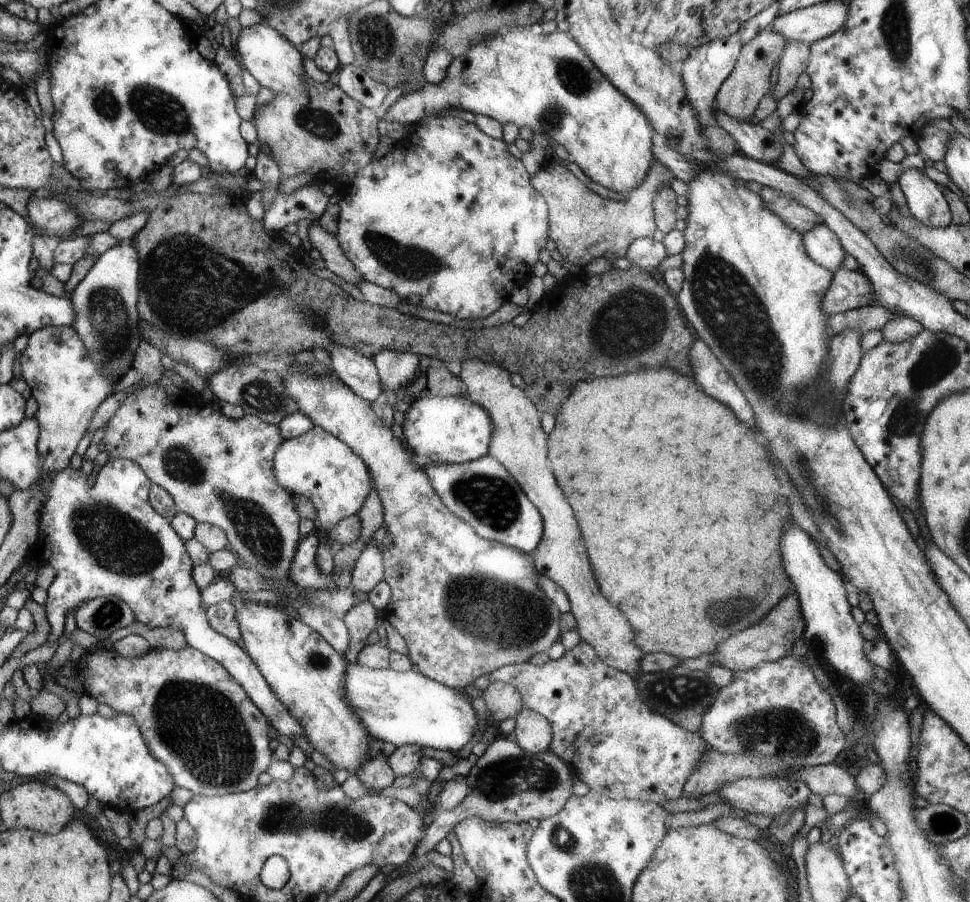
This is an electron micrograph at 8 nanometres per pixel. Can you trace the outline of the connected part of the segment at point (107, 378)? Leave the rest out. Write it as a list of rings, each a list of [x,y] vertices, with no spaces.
[[[46,325],[35,330],[29,335],[28,344],[20,356],[20,361],[24,382],[28,384],[30,394],[37,403],[34,418],[38,419],[40,425],[38,449],[42,465],[48,474],[58,474],[60,470],[64,470],[70,465],[70,459],[76,452],[76,446],[88,432],[88,426],[90,426],[90,420],[92,420],[96,408],[104,402],[107,396],[112,394],[112,385],[117,381],[110,374],[106,374],[106,370],[86,354],[86,348],[84,348],[80,336],[71,326]]]

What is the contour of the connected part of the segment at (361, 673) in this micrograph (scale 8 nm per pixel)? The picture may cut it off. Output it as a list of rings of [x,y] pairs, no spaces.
[[[347,663],[344,694],[352,710],[359,715],[360,722],[363,722],[368,734],[372,734],[374,739],[390,744],[392,748],[414,744],[429,749],[458,753],[463,746],[474,740],[474,734],[478,734],[480,730],[486,730],[486,726],[480,726],[480,720],[474,713],[470,700],[456,688],[444,686],[444,683],[436,682],[435,679],[414,672],[412,669],[404,672],[392,669],[373,669],[360,664]]]

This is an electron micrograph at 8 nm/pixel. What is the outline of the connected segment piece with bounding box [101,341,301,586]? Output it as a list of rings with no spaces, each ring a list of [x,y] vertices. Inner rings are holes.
[[[140,341],[132,367],[134,372],[144,376],[104,426],[101,441],[105,444],[104,450],[112,460],[128,459],[139,463],[151,479],[151,484],[165,488],[171,494],[179,512],[191,516],[197,523],[221,528],[227,534],[232,552],[242,558],[241,564],[256,570],[270,582],[286,582],[288,586],[296,586],[290,577],[290,568],[300,544],[298,522],[301,518],[298,518],[294,497],[280,486],[275,475],[275,454],[284,441],[280,427],[254,415],[245,414],[240,419],[227,418],[220,405],[186,402],[181,394],[168,394],[168,390],[158,386],[161,372],[165,370],[160,362],[160,353],[154,345]]]

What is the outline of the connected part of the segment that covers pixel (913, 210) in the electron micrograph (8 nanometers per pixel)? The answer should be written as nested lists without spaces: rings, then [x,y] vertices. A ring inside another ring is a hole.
[[[902,168],[898,184],[906,198],[910,214],[926,226],[950,226],[950,208],[940,186],[920,169]]]

